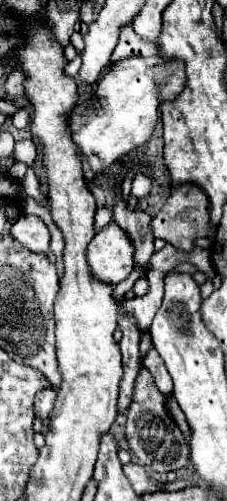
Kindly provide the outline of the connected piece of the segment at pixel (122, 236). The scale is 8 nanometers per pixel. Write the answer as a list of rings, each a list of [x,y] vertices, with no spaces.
[[[109,222],[105,228],[101,228],[87,248],[91,272],[99,280],[113,286],[131,274],[135,264],[133,254],[135,246],[117,222]]]

